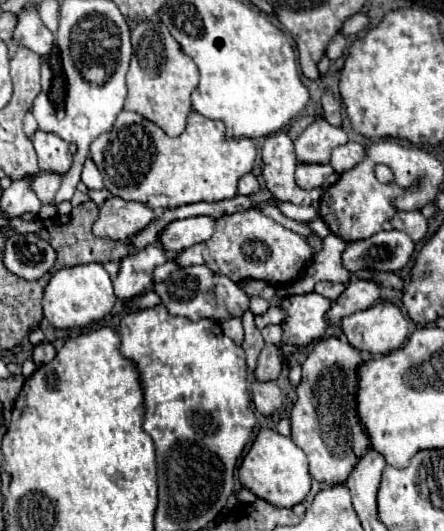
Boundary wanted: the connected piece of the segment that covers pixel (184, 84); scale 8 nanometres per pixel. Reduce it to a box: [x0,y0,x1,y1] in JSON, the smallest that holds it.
[125,19,199,137]

